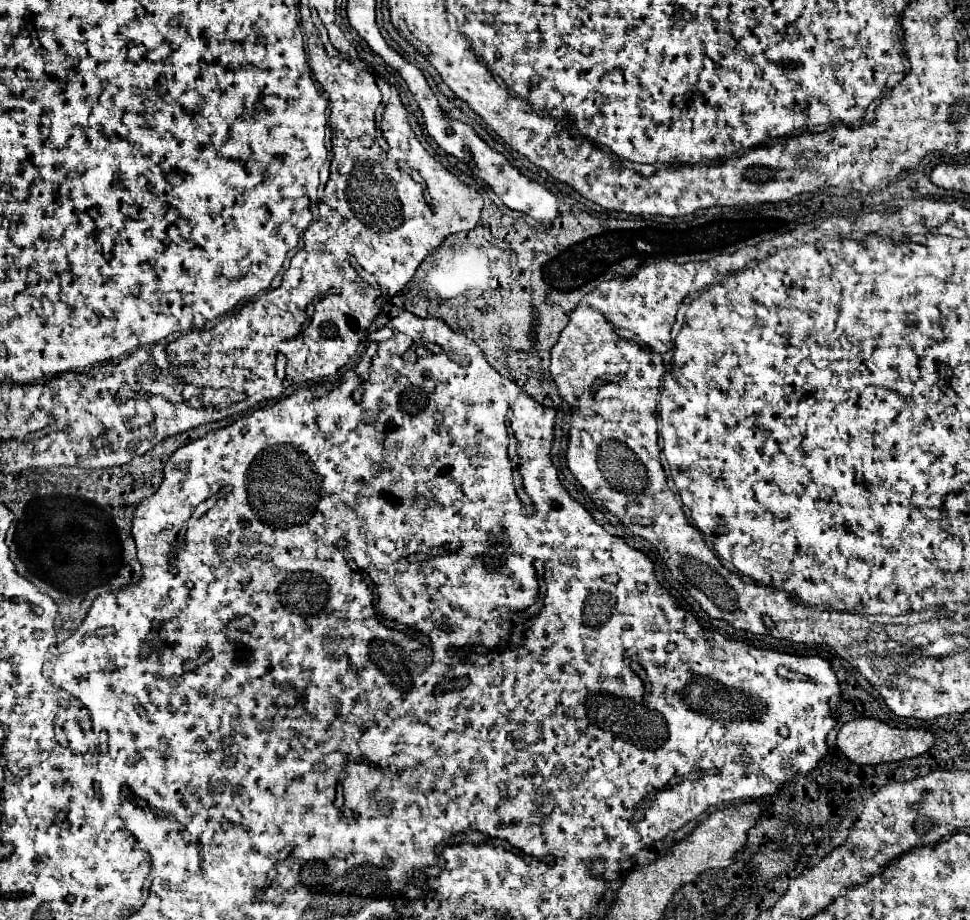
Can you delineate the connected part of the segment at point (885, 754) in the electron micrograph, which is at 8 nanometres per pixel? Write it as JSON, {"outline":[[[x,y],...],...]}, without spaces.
{"outline":[[[861,717],[845,723],[837,735],[837,747],[859,765],[879,765],[889,761],[903,761],[911,757],[919,757],[929,751],[935,743],[935,737],[927,729],[895,729],[883,721]]]}

